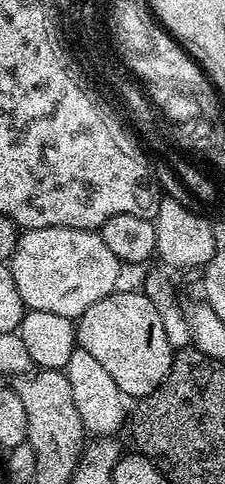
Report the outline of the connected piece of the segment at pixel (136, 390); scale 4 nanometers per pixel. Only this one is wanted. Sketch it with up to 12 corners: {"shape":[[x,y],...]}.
{"shape":[[117,290],[75,321],[125,397],[154,394],[174,349],[158,305]]}

